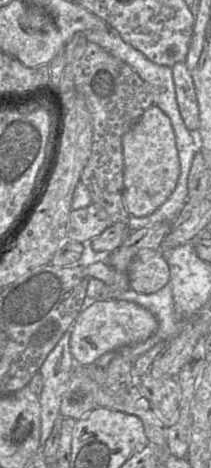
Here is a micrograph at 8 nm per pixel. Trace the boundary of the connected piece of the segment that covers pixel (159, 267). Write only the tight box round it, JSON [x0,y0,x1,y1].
[127,249,170,293]

